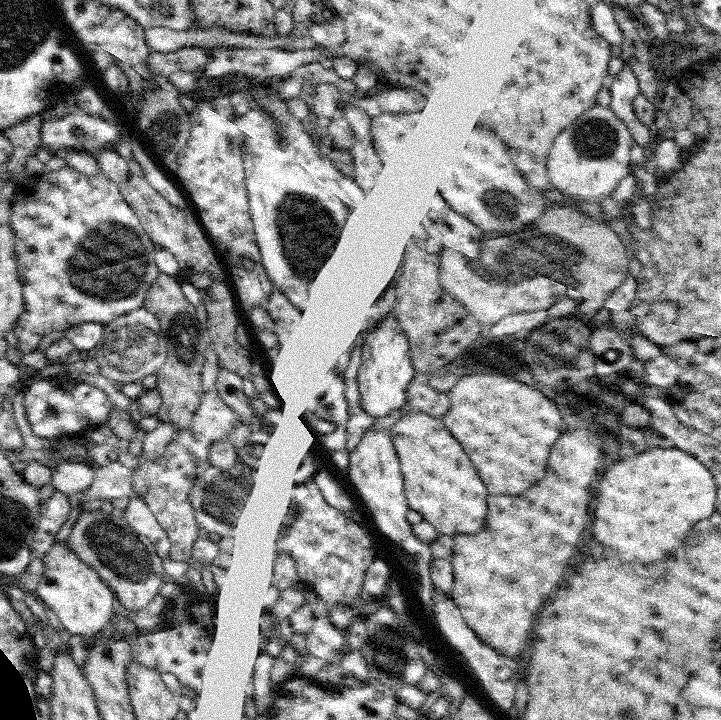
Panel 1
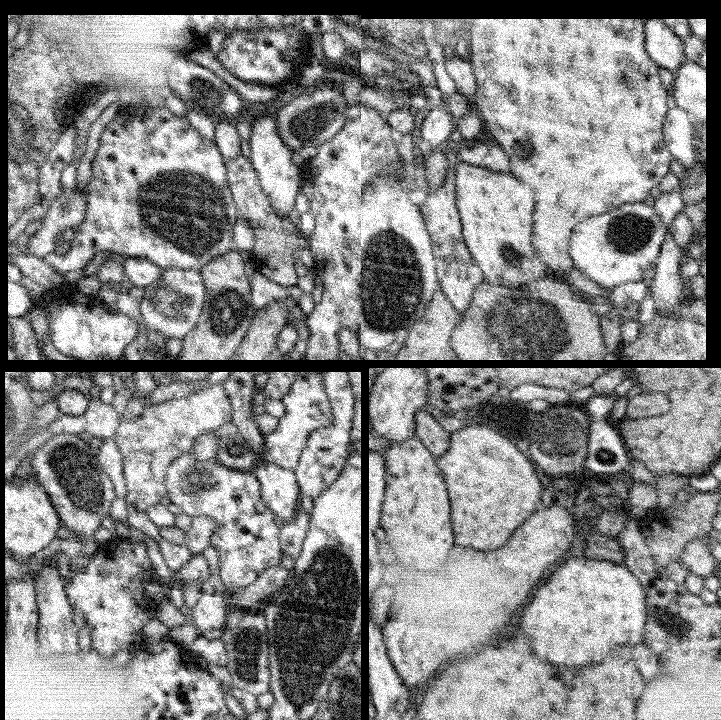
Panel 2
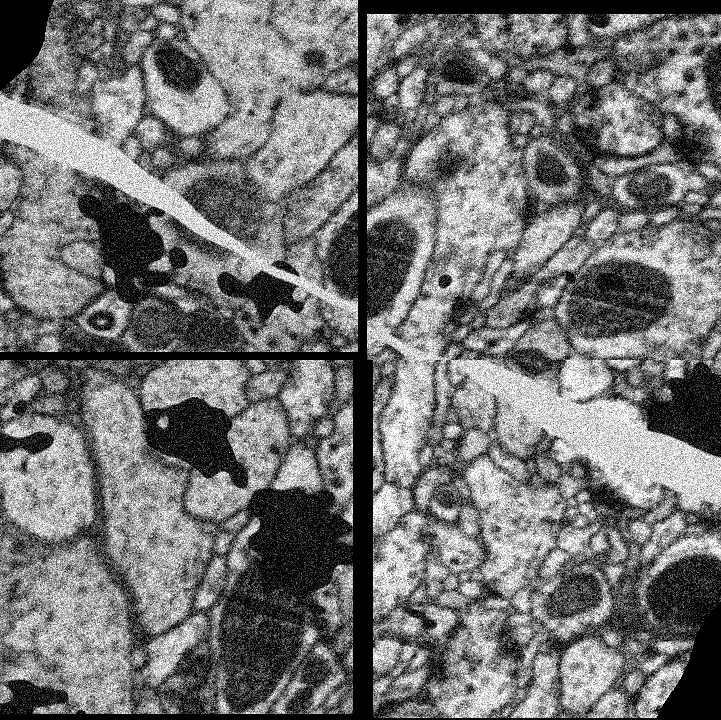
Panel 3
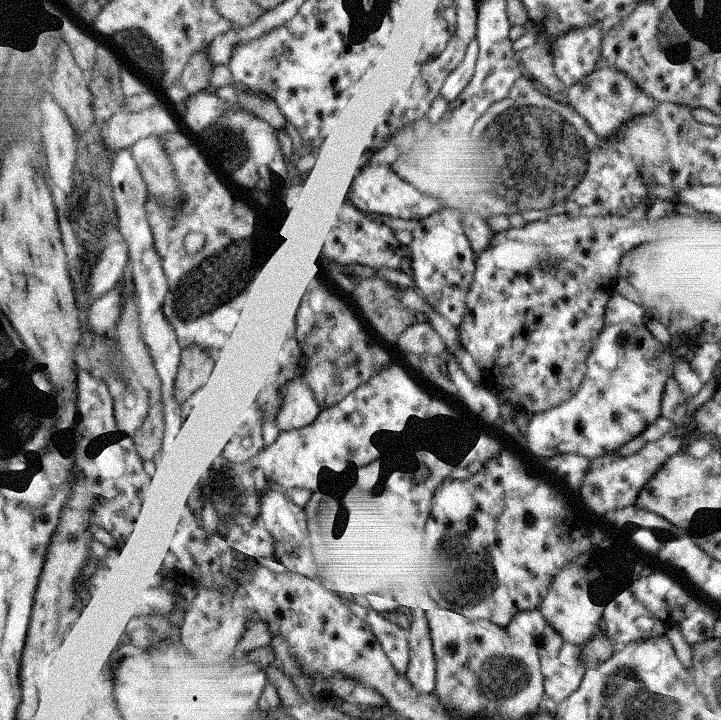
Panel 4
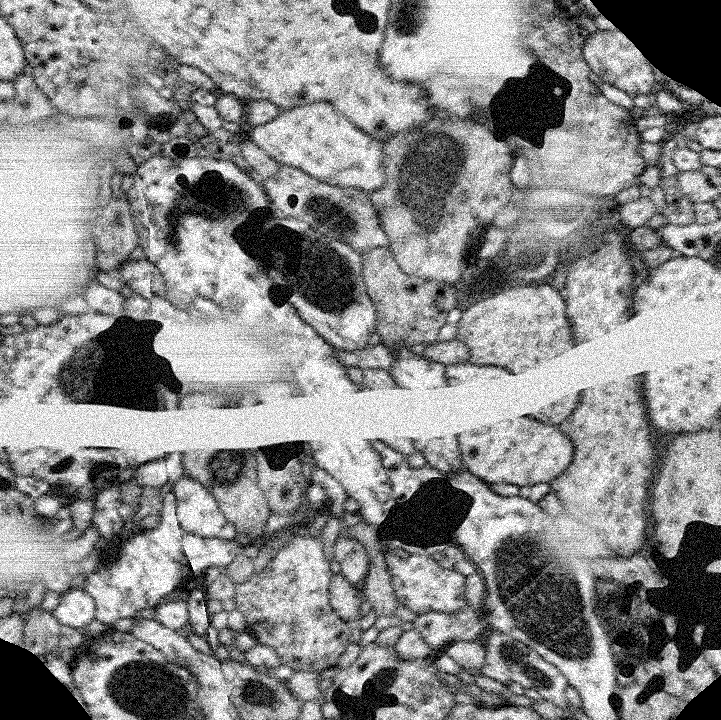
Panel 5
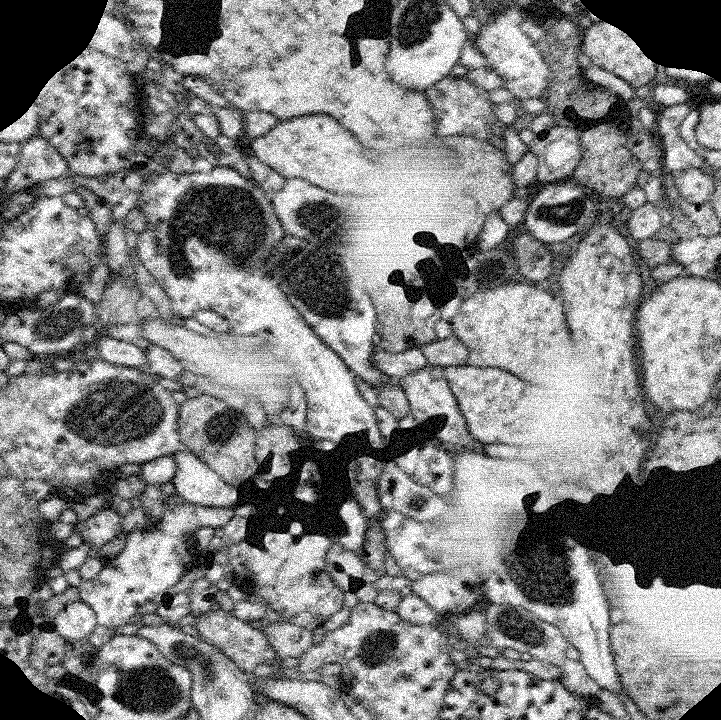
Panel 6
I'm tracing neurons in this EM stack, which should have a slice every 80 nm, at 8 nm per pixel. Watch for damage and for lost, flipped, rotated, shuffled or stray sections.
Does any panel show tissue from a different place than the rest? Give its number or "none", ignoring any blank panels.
4

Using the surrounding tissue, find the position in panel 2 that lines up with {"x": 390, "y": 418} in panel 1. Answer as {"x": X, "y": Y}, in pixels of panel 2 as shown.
{"x": 394, "y": 437}

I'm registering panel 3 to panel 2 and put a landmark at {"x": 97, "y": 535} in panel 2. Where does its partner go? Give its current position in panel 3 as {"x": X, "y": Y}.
{"x": 522, "y": 640}

